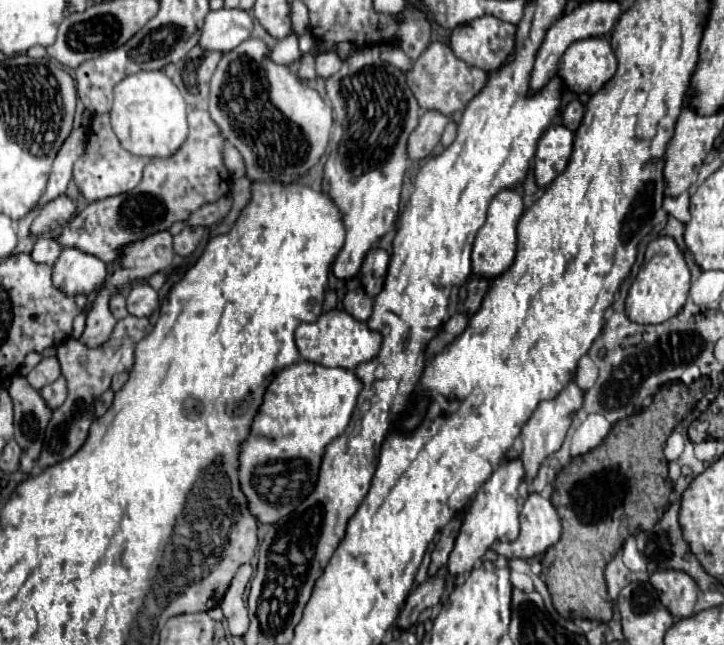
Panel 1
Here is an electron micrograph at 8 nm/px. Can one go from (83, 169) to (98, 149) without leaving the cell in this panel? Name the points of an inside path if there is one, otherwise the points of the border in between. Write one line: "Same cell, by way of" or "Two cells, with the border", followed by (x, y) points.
Same cell, by way of (90, 159)

